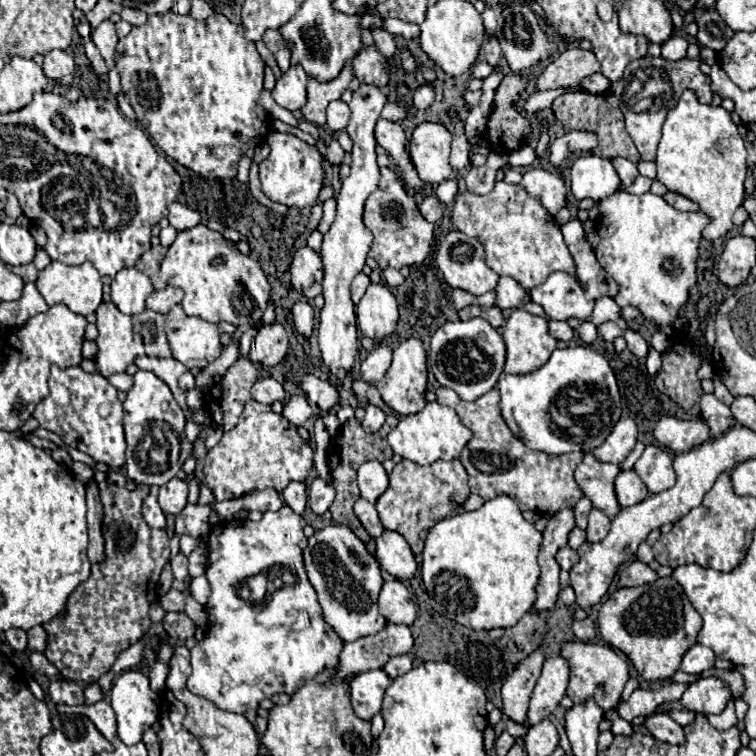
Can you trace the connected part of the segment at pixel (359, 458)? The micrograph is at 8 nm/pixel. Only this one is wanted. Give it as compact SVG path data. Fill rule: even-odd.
M350 419L350 423L338 431L338 435L330 441L330 447L328 447L328 465L330 465L330 473L332 473L334 489L336 489L336 499L334 499L334 503L330 505L330 513L332 513L334 523L346 525L348 529L352 529L364 543L368 543L372 537L364 531L364 527L362 527L360 521L356 519L356 515L354 515L354 511L352 511L352 505L354 505L354 501L360 497L358 485L356 485L356 471L358 471L358 467L360 467L362 463L366 463L368 459L386 461L386 459L390 459L390 457L388 457L388 455L382 455L380 449L376 449L374 443L368 443L368 435L364 433L364 429L362 429L362 425L360 425L358 419Z

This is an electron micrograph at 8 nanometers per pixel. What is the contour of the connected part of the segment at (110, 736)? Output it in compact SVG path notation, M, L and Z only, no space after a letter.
M98 701L94 705L57 705L57 711L60 714L82 714L88 715L92 719L92 723L96 723L98 731L118 749L118 745L122 745L122 741L118 739L118 733L116 733L116 715L114 715L114 709L110 707L108 701Z

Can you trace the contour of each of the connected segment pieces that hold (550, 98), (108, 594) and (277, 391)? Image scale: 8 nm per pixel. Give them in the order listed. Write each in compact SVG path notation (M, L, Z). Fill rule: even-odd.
M565 87L537 92L533 94L522 106L522 110L527 114L535 113L544 108L550 108L553 101L565 92Z
M108 485L104 491L100 491L100 499L104 503L104 539L106 539L106 561L98 565L102 579L106 583L94 583L94 575L82 583L68 599L68 613L66 617L56 617L50 623L46 623L46 631L50 635L46 659L62 673L64 679L72 681L84 681L94 683L100 675L108 673L116 661L116 657L134 645L152 625L152 619L148 615L150 603L158 597L158 577L162 567L170 559L168 549L168 535L164 529L152 529L146 525L142 517L142 501L150 495L150 485L138 485L134 491Z
M268 377L268 379L260 379L254 387L252 387L252 397L260 403L266 403L266 405L272 405L274 401L284 401L286 397L286 391L284 391L284 385L278 383L276 379Z

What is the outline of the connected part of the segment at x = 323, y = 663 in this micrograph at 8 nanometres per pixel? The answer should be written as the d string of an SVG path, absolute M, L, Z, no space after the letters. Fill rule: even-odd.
M288 505L278 511L266 511L260 521L234 519L224 521L210 531L208 539L208 569L206 579L212 587L210 599L206 603L208 611L208 633L190 650L192 673L188 677L188 689L208 701L218 709L230 713L246 713L256 709L262 699L270 699L280 693L294 693L306 681L314 679L326 667L338 667L338 655L344 641L336 635L332 627L326 625L322 617L322 607L316 599L316 591L310 585L304 569L302 551L308 545L304 535L304 517L294 513ZM262 571L292 571L294 583L286 585L270 595L266 603L250 603L240 597L240 587L248 577Z

